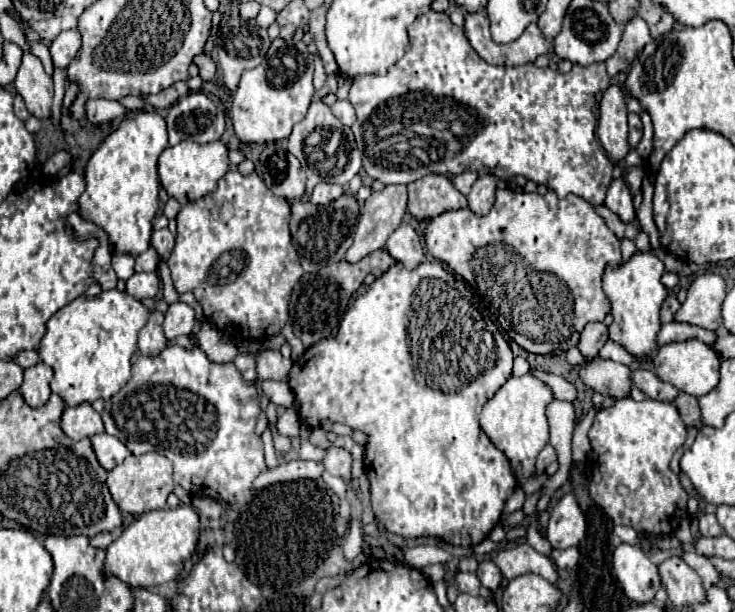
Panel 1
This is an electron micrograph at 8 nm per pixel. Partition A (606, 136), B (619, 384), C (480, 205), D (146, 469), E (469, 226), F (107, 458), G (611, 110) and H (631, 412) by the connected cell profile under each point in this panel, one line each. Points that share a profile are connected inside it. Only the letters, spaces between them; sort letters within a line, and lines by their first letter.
A G
B
C
D
E
F
H

